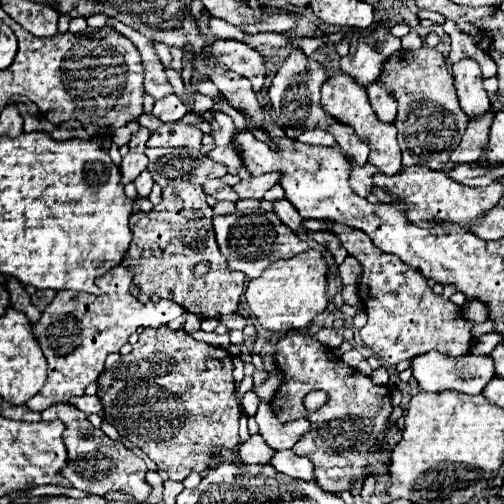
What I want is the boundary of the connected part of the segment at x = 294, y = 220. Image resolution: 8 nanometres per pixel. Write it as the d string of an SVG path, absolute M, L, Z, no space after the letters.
M276 200L272 202L272 212L292 230L298 230L302 226L302 218L298 214L298 210L288 202L288 200Z

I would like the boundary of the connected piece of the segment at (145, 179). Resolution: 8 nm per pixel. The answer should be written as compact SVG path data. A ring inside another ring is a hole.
M144 170L138 178L136 178L136 190L138 190L138 198L148 198L150 192L152 192L152 186L154 186L154 180L150 176L148 170Z

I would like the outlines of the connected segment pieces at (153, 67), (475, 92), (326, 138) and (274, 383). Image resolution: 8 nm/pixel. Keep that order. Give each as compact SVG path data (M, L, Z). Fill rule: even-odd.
M110 18L110 22L112 22L116 32L124 34L140 50L140 56L142 56L142 62L144 62L144 90L146 90L146 94L150 94L154 100L162 100L164 96L172 94L172 86L166 78L166 72L164 72L164 66L162 66L160 58L154 52L152 40L148 40L146 36L138 34L136 30L128 28L126 24L122 24L114 18Z
M464 60L454 64L454 84L460 100L460 108L468 118L478 118L490 112L490 100L482 88L482 72L478 62Z
M306 130L302 132L296 140L300 142L306 142L306 144L320 144L320 146L336 146L334 142L334 136L330 132L324 132L324 130Z
M274 370L274 372L270 372L270 376L268 376L268 380L264 384L260 384L258 388L254 388L256 396L260 398L260 402L270 402L274 390L278 390L278 386L280 386L280 380L282 380L280 372Z

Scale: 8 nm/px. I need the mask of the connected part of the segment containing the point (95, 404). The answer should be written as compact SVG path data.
M80 396L80 398L72 398L72 402L68 402L70 406L76 406L80 412L84 414L102 414L102 402L98 396Z

